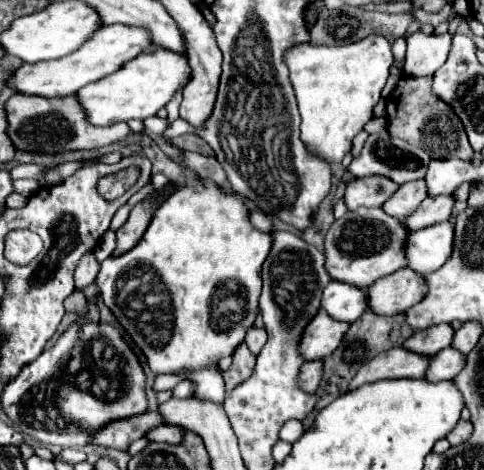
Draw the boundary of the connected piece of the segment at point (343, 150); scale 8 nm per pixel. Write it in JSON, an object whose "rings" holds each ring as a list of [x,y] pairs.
{"rings":[[[379,34],[345,46],[315,46],[301,42],[283,54],[301,114],[301,140],[305,148],[329,164],[341,164],[353,148],[353,138],[373,118],[381,90],[393,62],[391,44]]]}

